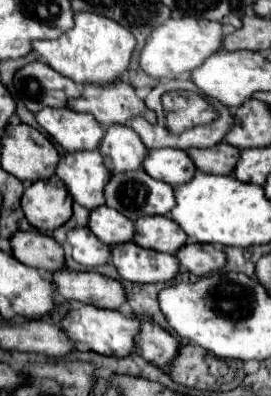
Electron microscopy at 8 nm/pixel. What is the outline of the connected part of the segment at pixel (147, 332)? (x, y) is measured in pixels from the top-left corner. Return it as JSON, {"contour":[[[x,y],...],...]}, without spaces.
{"contour":[[[143,320],[141,334],[137,336],[137,348],[145,360],[165,370],[177,358],[179,346],[179,340],[173,338],[167,330],[149,320]]]}

